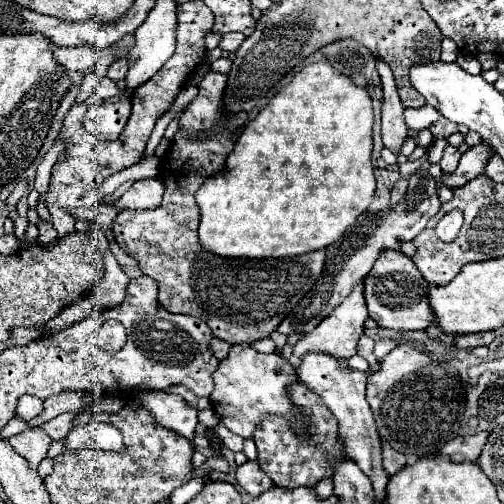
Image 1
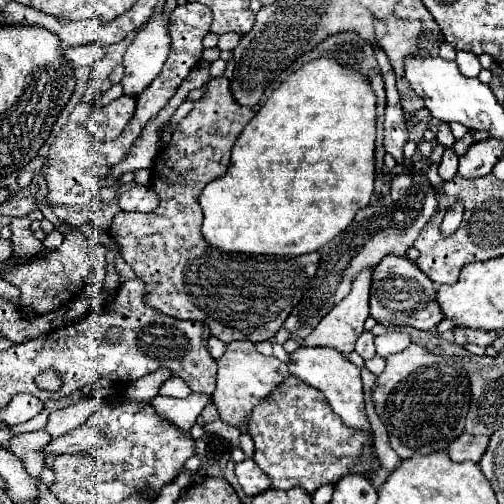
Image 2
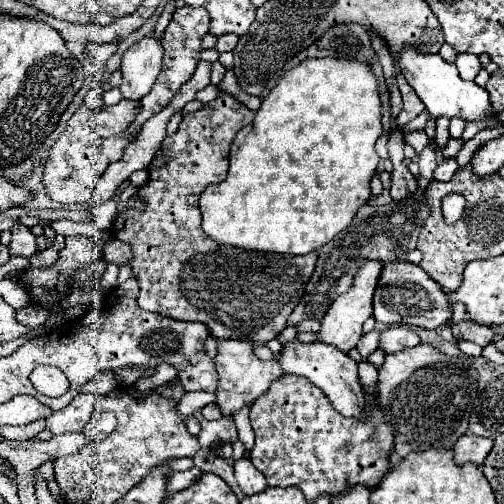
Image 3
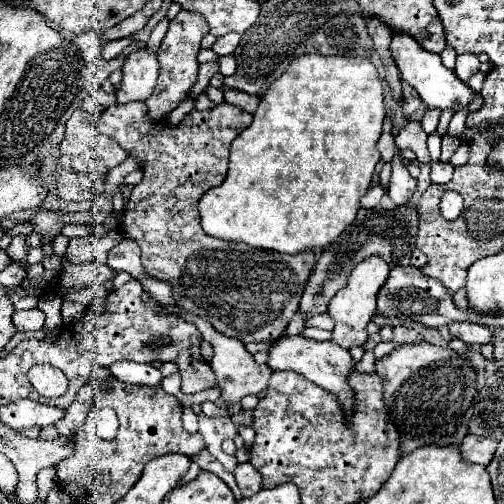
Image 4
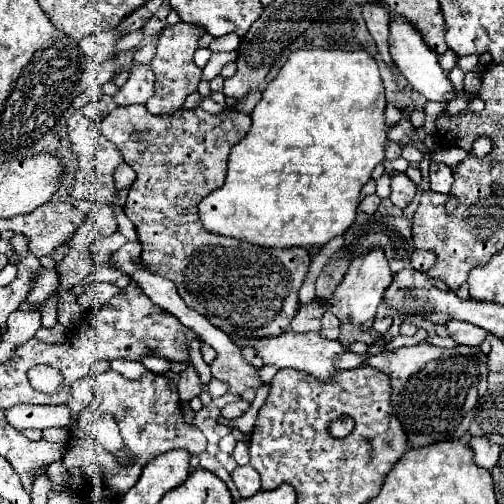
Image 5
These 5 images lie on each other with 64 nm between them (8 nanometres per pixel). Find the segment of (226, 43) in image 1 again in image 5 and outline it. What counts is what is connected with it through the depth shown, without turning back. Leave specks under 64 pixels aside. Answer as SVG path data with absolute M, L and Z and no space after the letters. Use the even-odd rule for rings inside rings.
M226 34L226 36L214 38L214 42L210 44L210 50L212 52L230 52L230 50L236 50L238 46L240 46L240 36Z

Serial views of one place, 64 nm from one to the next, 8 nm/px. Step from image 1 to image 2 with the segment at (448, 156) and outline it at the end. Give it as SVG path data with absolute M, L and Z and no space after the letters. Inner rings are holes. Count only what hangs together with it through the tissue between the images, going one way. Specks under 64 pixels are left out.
M446 148L442 154L442 162L438 166L438 174L442 180L452 180L458 172L458 156L452 152L452 148Z

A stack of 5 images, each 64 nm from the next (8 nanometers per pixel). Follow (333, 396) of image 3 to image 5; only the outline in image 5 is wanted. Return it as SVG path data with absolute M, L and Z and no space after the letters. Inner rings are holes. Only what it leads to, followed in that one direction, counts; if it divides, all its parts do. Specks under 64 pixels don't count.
M284 332L280 336L272 336L272 338L260 338L260 340L240 340L238 336L230 336L232 342L238 344L238 348L244 346L252 346L256 350L256 356L260 356L264 360L264 364L274 364L278 368L296 368L296 370L304 370L308 374L312 374L318 380L328 382L330 376L336 372L334 368L334 358L336 354L344 352L344 346L338 340L326 340L322 334L318 332Z

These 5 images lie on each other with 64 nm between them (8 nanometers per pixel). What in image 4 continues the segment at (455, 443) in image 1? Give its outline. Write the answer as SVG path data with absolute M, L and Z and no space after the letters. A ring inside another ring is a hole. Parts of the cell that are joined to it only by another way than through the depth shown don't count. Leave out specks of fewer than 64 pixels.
M468 434L468 436L462 440L460 450L462 450L462 458L464 458L464 460L474 462L474 464L488 466L490 460L492 460L492 456L494 456L494 452L496 452L496 446L498 446L498 442L494 442L494 440Z

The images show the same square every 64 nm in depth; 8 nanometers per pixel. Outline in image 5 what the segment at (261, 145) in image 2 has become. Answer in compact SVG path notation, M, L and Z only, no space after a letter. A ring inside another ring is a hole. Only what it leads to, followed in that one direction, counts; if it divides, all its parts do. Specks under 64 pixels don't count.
M294 50L250 114L250 132L232 148L224 186L198 204L204 228L214 234L274 248L316 248L344 234L356 218L362 186L384 160L384 142L388 140L384 108L386 98L380 70L366 50Z

